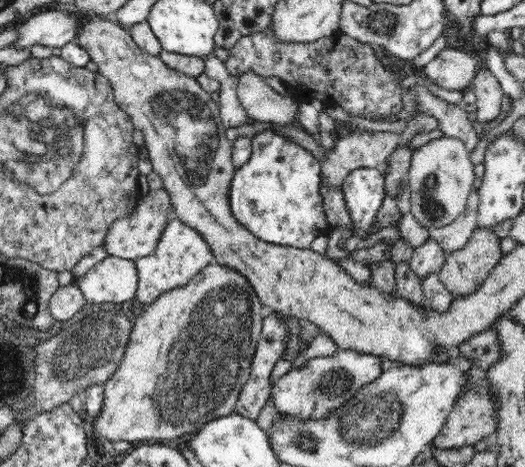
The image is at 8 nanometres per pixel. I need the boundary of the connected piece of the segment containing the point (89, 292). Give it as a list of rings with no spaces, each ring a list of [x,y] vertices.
[[[107,256],[94,265],[77,285],[86,303],[123,303],[135,297],[138,274],[135,262]]]

